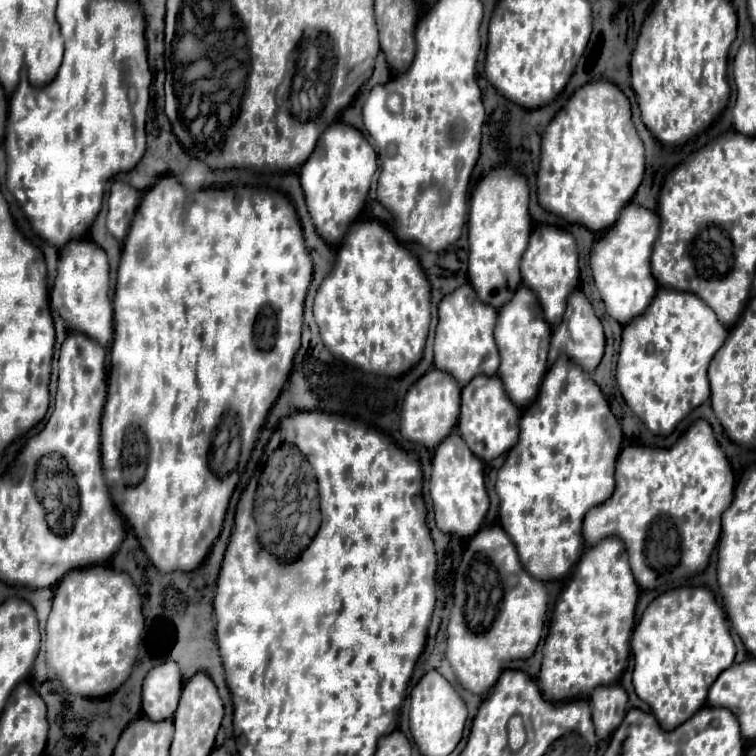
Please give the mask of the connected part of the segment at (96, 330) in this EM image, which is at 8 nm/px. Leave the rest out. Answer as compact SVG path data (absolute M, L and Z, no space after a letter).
M91 239L69 241L59 253L57 277L51 289L51 307L59 311L71 331L85 333L87 337L109 345L113 337L113 303L109 299L109 261L107 253Z

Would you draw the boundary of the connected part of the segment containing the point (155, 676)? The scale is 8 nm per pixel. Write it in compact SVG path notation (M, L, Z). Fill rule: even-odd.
M175 661L155 665L143 679L143 713L153 721L171 719L181 695L183 677Z

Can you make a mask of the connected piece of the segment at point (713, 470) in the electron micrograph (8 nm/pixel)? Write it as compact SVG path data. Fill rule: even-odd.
M697 419L687 429L687 433L669 449L625 445L617 459L615 479L617 479L615 493L605 503L589 509L589 513L585 515L583 521L585 543L591 547L597 545L603 537L617 535L627 547L633 575L643 589L655 589L661 585L675 587L681 585L679 579L703 571L721 535L721 515L731 505L735 487L733 471L721 445L713 435L711 425L705 419Z

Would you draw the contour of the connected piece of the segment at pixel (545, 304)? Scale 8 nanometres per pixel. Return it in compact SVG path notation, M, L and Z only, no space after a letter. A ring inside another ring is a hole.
M539 225L531 233L529 249L525 249L525 257L521 259L521 277L523 283L533 289L539 297L539 303L545 311L545 319L551 327L561 323L567 295L579 285L579 263L577 263L577 245L573 235L565 233L553 225Z

